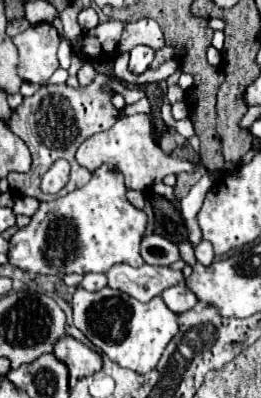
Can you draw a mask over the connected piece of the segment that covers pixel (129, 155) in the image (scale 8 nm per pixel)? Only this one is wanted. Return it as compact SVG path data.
M144 113L120 117L112 129L86 139L76 151L76 161L88 171L94 171L104 163L114 163L126 179L126 189L136 189L136 191L146 191L148 187L152 187L154 183L160 183L170 173L194 173L196 171L196 163L192 161L192 157L166 155L154 143L150 117Z

